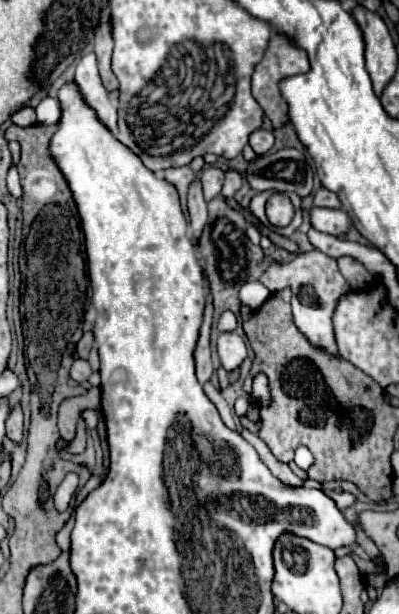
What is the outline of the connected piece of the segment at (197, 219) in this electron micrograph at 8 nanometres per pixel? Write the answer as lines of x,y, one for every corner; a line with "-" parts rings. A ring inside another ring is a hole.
195,179
191,185
189,185
189,197
187,197
187,207
189,207
189,217
191,217
191,223
189,223
189,235
191,239
197,243
199,235
201,235
201,229
207,221
207,203
203,199
203,189
201,189
201,181

